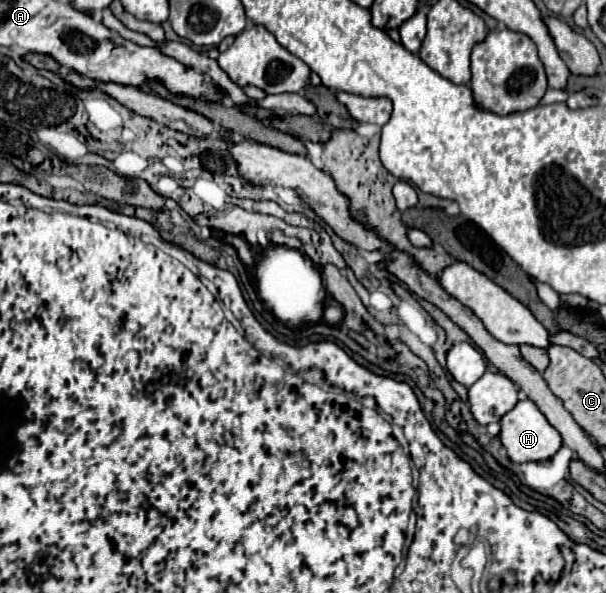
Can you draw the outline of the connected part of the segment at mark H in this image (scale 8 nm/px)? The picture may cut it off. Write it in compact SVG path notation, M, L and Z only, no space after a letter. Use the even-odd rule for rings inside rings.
M520 400L510 412L506 412L500 418L500 442L508 452L508 458L514 464L522 464L522 462L538 462L538 460L548 460L552 458L558 448L562 446L562 438L556 432L556 428L546 420L546 416L538 410L538 406L532 400Z

